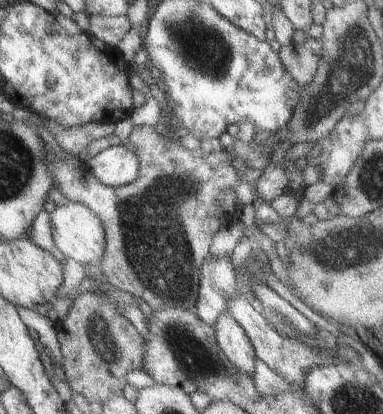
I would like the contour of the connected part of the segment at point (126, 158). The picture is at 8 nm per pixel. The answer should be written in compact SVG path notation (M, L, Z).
M123 144L106 147L83 164L103 185L119 187L131 183L138 174L137 156Z

